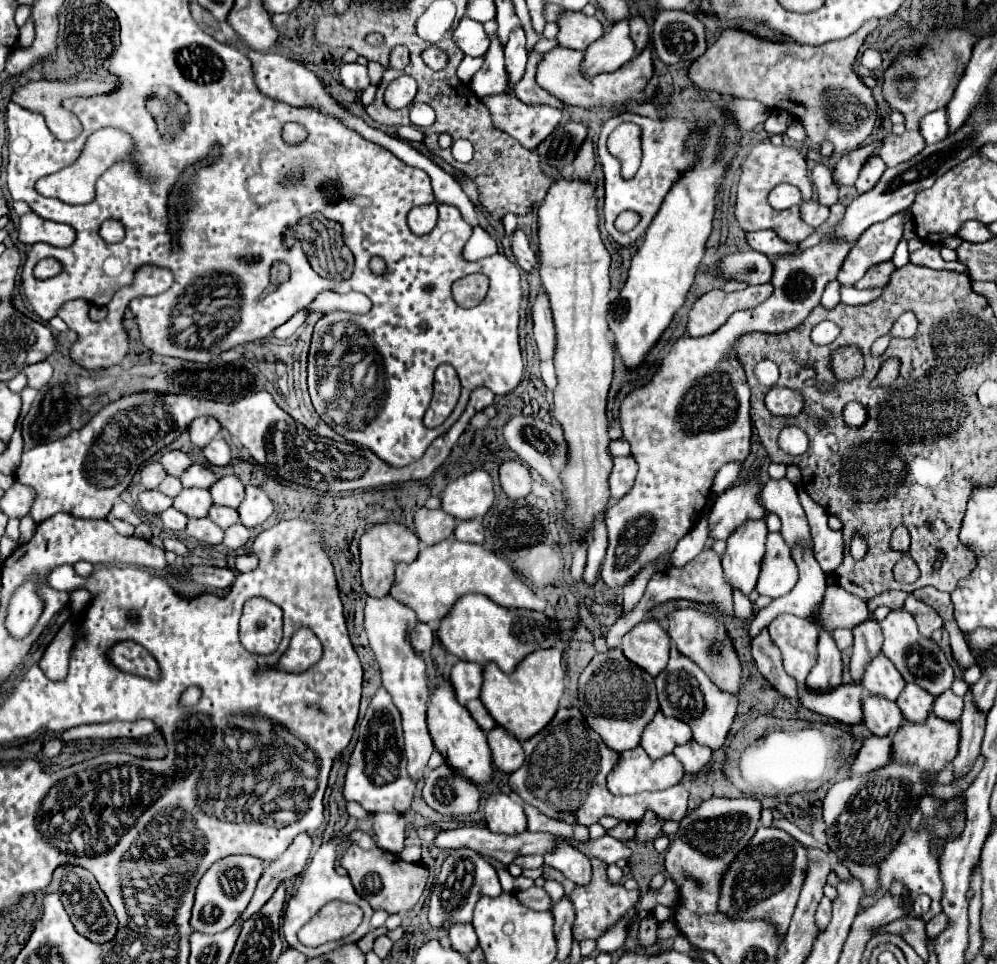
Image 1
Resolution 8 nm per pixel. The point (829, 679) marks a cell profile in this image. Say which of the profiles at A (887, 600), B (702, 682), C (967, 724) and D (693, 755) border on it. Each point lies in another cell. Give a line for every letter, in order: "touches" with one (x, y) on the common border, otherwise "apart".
A: apart
B: apart
C: apart
D: apart

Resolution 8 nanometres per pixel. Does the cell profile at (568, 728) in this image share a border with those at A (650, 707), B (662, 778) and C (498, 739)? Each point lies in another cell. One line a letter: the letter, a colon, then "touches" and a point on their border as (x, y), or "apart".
A: touches (596, 732)
B: touches (633, 793)
C: touches (523, 761)

